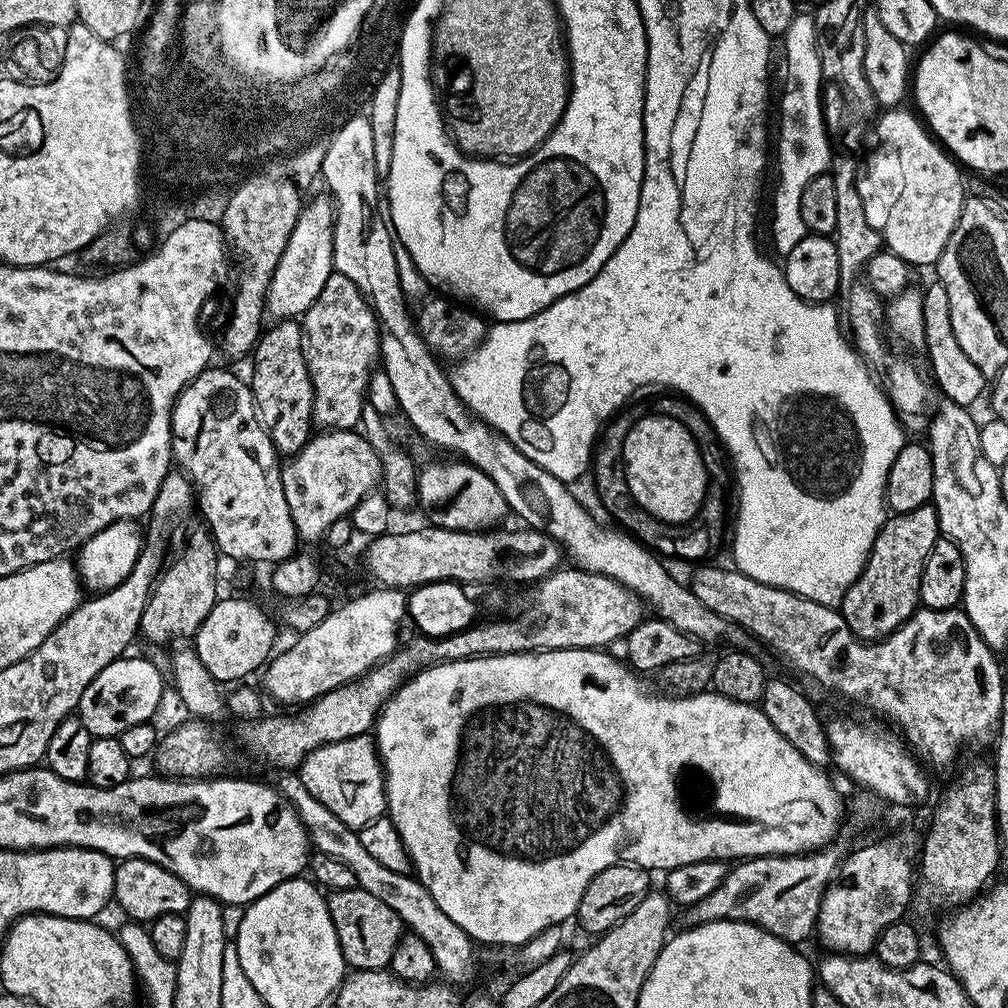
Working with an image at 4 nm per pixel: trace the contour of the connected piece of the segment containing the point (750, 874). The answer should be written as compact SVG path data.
M829 846L815 852L805 852L799 856L754 856L745 858L735 866L729 867L724 881L714 890L714 894L706 894L697 904L691 905L691 923L708 924L712 920L745 920L748 924L757 924L770 934L782 938L793 946L803 945L803 940L816 931L816 919L824 891L836 878L842 859L841 853Z

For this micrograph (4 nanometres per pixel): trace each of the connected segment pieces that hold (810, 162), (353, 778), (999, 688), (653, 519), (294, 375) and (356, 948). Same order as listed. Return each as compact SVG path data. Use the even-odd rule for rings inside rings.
M797 14L788 27L788 81L784 84L784 97L780 100L780 181L776 184L776 197L772 200L772 244L780 251L781 257L790 254L802 238L809 235L806 222L802 222L802 190L814 178L825 175L833 163L832 148L828 145L828 132L824 129L824 112L820 109L820 84L824 80L822 66L818 58L816 45L816 17L815 15Z
M371 735L323 744L300 763L298 775L306 790L310 790L326 810L338 814L346 826L359 830L385 815L388 792L384 788L384 766Z
M708 566L697 567L700 569L697 570L696 577L690 580L690 587L699 600L706 602L706 606L714 610L714 614L744 628L757 641L762 640L766 647L773 648L794 671L809 676L826 691L837 692L838 695L885 716L890 723L897 724L901 732L899 735L929 769L950 767L955 762L956 755L967 744L993 743L1000 726L1002 702L1006 699L1004 676L996 661L997 653L988 648L978 630L971 624L970 618L959 607L946 610L921 607L912 613L912 617L901 628L891 632L883 640L869 642L860 640L853 634L844 621L844 615L833 605L814 602L785 588L763 584L732 566L704 567Z
M660 394L653 395L649 400L633 399L624 405L616 415L603 421L600 435L596 437L596 442L592 446L592 463L590 465L590 477L596 483L596 496L600 499L600 504L617 520L615 523L619 525L623 531L627 532L633 540L640 541L645 548L659 554L661 557L677 556L680 560L700 560L696 562L704 562L708 555L719 546L724 540L724 515L727 514L728 508L724 505L724 492L716 486L709 487L708 495L704 498L703 506L698 510L694 522L687 524L668 524L665 520L659 520L654 514L650 514L645 508L638 503L630 494L628 483L626 482L626 474L624 473L624 439L635 424L641 420L643 416L660 416Z
M295 319L281 320L263 333L251 353L250 387L259 416L281 457L291 458L305 448L314 432L312 407L314 390L304 357L304 329Z
M359 886L350 890L328 892L326 899L345 965L352 970L387 969L406 932L398 914L394 914L394 910L390 910L390 906L382 902L382 898L374 898L374 894Z

